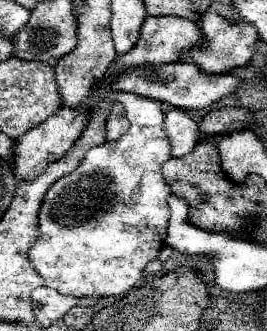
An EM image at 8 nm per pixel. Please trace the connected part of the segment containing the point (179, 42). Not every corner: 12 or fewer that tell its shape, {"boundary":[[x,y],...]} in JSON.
{"boundary":[[148,16],[106,74],[176,62],[202,44],[196,22]]}

